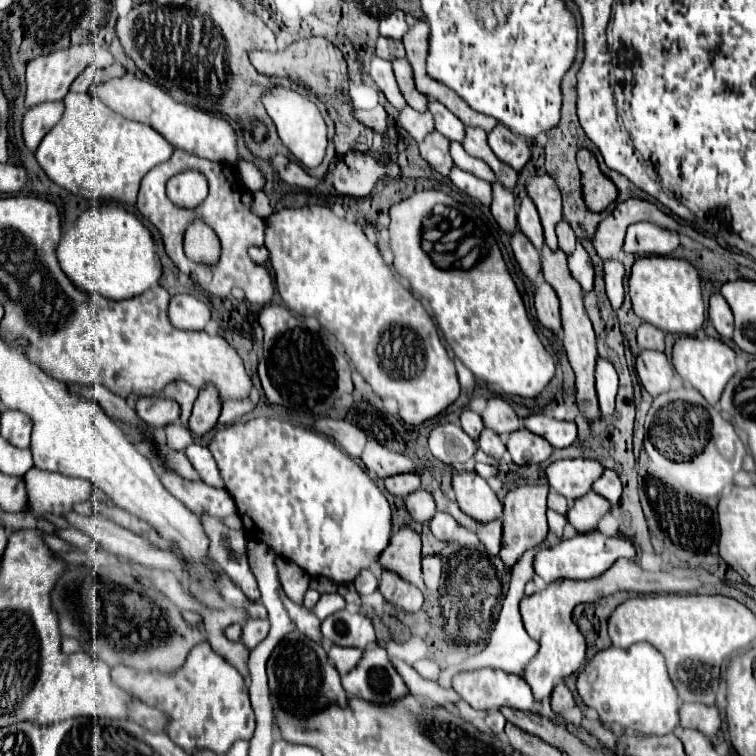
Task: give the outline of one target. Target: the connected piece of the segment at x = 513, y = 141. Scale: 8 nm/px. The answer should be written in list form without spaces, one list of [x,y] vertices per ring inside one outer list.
[[[498,124],[492,132],[488,132],[488,144],[492,148],[492,152],[508,166],[512,166],[514,170],[522,170],[528,160],[530,160],[530,148],[528,144],[512,134],[504,124]]]

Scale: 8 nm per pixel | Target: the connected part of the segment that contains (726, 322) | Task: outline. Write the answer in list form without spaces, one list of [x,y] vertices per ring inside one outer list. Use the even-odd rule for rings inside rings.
[[[720,294],[710,296],[710,306],[708,306],[708,316],[714,328],[722,338],[732,338],[732,328],[734,328],[734,316],[728,306],[728,302]]]

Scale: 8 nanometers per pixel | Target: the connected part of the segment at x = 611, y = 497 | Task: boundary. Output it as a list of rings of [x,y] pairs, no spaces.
[[[604,470],[604,476],[600,476],[600,480],[596,480],[596,486],[592,486],[592,488],[600,496],[604,496],[610,504],[618,504],[620,494],[622,494],[620,478],[612,470]]]

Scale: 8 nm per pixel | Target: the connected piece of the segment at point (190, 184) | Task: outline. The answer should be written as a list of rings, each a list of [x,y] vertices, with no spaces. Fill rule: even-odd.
[[[194,170],[182,172],[182,174],[168,180],[166,194],[180,208],[196,208],[206,198],[204,176]]]

